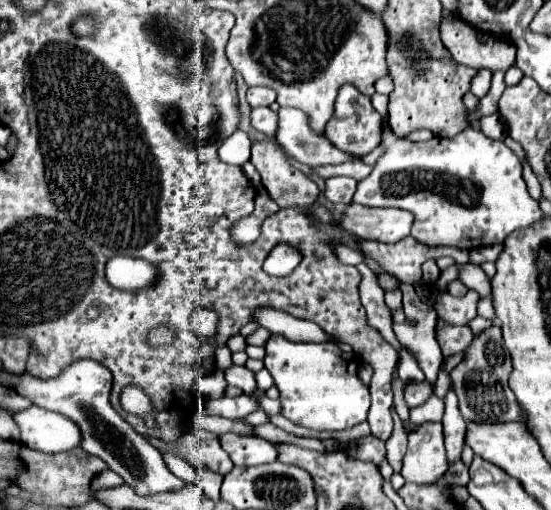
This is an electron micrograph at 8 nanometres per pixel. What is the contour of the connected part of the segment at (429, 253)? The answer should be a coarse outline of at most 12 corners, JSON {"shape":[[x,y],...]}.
{"shape":[[413,236],[393,244],[357,238],[363,254],[399,278],[417,280],[428,259],[453,256],[465,249],[429,248]]}

